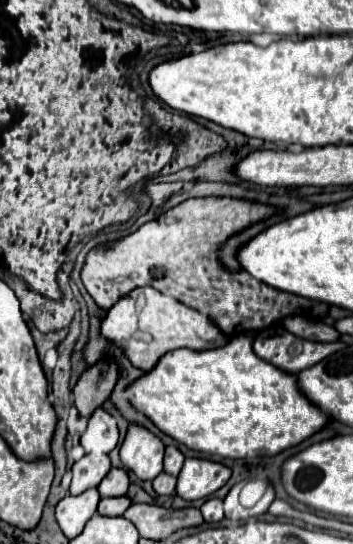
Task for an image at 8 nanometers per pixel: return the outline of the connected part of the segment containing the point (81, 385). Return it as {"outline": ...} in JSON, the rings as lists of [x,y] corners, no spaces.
{"outline":[[[97,363],[89,367],[73,387],[73,399],[79,415],[89,419],[93,411],[107,401],[111,389],[115,387],[115,381],[117,381],[117,363],[109,365]]]}

